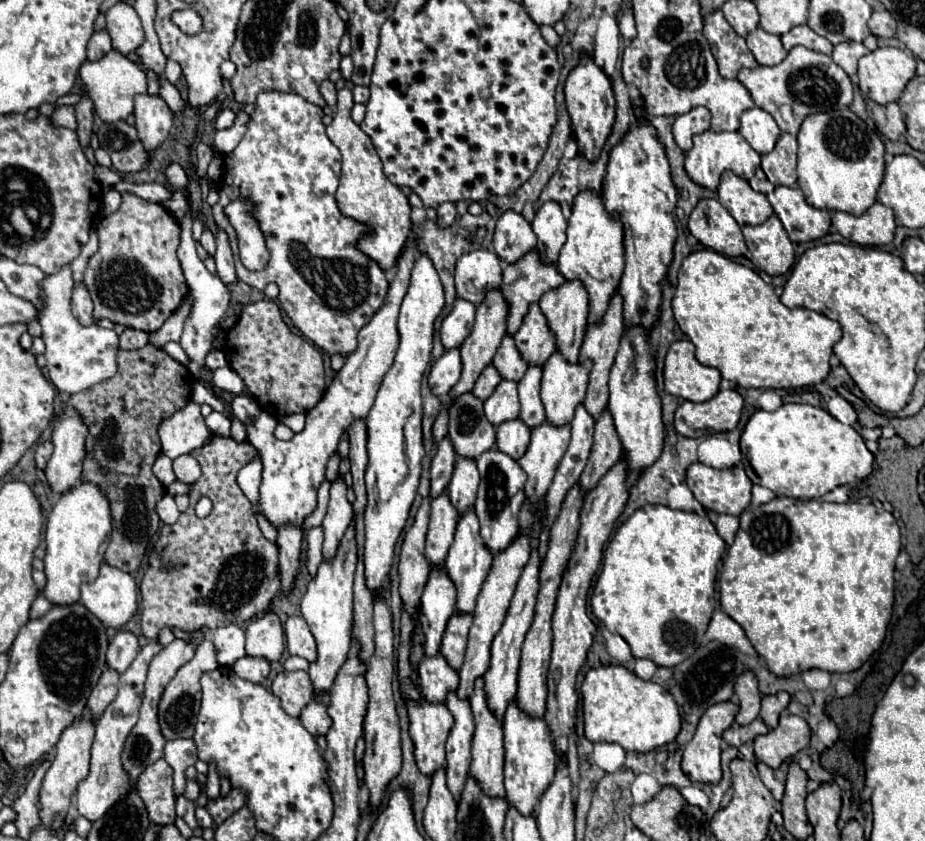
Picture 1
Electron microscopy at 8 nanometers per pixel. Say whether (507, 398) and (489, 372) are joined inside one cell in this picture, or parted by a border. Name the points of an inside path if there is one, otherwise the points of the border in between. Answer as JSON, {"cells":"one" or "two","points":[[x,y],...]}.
{"cells":"two","points":[[484,403],[485,400],[488,400],[493,395],[495,388],[499,386],[502,379]]}

